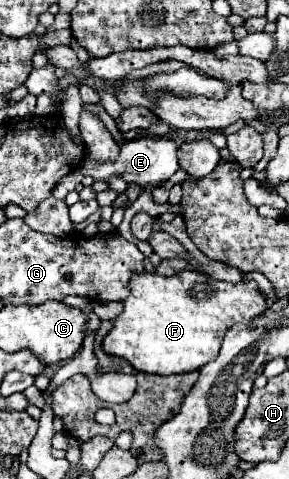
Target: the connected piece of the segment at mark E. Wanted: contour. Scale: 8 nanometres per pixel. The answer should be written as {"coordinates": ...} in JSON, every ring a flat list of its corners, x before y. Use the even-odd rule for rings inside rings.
{"coordinates":[[144,136,144,138,136,138,132,142,124,142,120,148,120,158,116,162,110,164,100,164,85,158,80,171,84,176,91,176,94,180,104,180,108,176,124,176,124,180,128,184,138,184,138,186,160,186,164,184,174,172,180,170,178,166,178,158,176,158,176,142,170,138,162,138,162,136]]}

